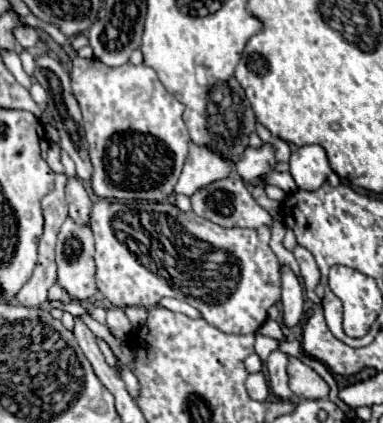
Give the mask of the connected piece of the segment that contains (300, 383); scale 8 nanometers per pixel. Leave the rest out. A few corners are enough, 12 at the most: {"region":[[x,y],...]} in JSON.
{"region":[[288,357],[290,389],[300,399],[322,399],[328,385],[296,357]]}

